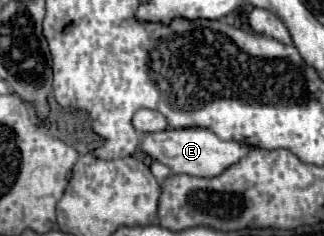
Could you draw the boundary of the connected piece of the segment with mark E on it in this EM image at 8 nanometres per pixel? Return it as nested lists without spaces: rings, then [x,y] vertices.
[[[167,128],[163,132],[145,134],[141,140],[141,148],[153,160],[167,164],[175,174],[189,174],[201,178],[219,176],[221,172],[225,172],[225,168],[237,164],[251,150],[251,146],[241,142],[225,142],[215,132],[209,132],[207,128],[181,128],[181,130]]]

